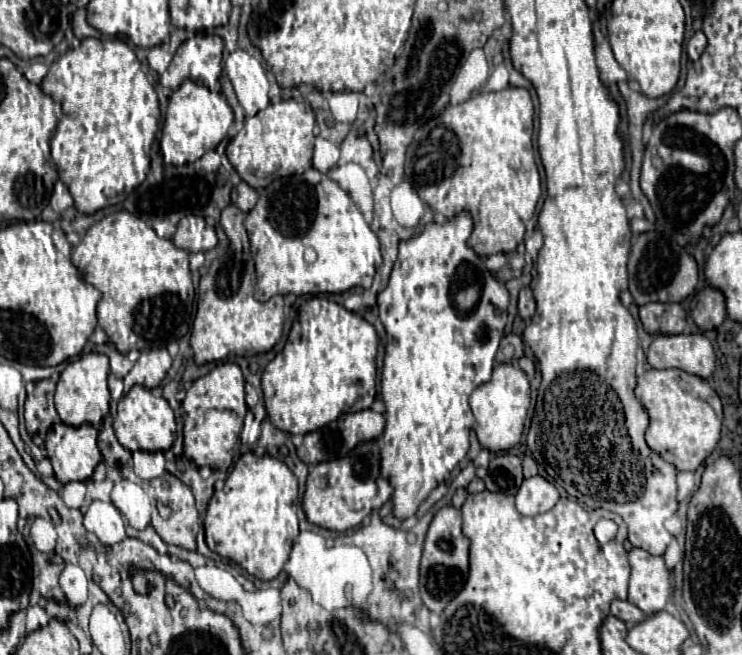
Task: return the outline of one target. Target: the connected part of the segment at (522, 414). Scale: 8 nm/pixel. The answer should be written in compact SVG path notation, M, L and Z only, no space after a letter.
M516 364L494 366L490 382L478 386L470 396L470 408L476 418L476 436L482 448L490 452L506 452L520 442L524 420L530 408L530 384Z

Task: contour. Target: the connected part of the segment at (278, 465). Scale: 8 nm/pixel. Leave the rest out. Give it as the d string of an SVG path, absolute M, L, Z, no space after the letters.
M246 452L234 464L230 476L221 491L215 491L206 510L206 544L212 552L230 558L232 562L240 564L248 574L256 576L258 580L272 580L284 568L288 554L292 550L294 538L298 536L298 516L296 516L296 500L298 500L298 480L292 470L282 462L268 454L256 456Z

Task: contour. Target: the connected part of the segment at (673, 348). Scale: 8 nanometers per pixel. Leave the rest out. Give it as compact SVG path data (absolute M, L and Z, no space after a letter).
M704 334L654 336L646 358L652 368L680 368L704 380L708 380L716 368L714 348Z

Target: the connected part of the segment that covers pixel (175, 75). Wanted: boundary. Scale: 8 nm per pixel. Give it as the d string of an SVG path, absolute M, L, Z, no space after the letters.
M196 34L182 42L168 70L160 76L160 84L176 90L184 80L217 87L222 72L222 38L216 34Z

